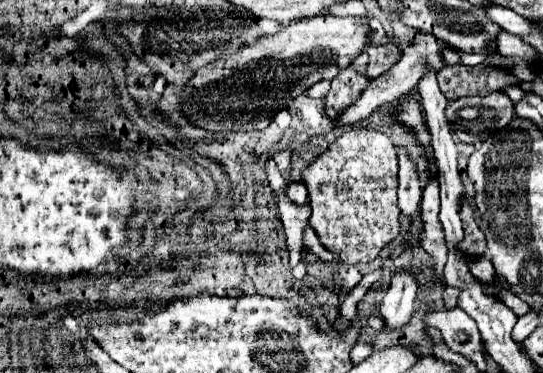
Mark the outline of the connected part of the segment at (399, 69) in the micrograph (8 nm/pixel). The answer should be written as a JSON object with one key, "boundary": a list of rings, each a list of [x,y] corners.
{"boundary":[[[420,33],[416,37],[416,41],[412,45],[406,45],[404,47],[404,55],[402,59],[390,69],[386,71],[384,75],[380,75],[378,79],[372,81],[372,85],[368,85],[368,89],[364,89],[364,93],[358,97],[356,105],[352,105],[352,109],[346,109],[344,117],[340,117],[340,125],[354,125],[354,123],[360,123],[364,121],[372,111],[380,109],[380,107],[386,107],[386,105],[394,105],[394,101],[412,91],[414,85],[420,81],[420,77],[432,69],[432,71],[438,71],[442,67],[446,67],[446,59],[444,59],[444,47],[450,47],[446,41],[440,41],[436,37],[432,37],[430,33]]]}

